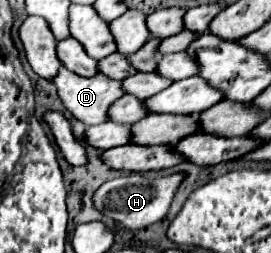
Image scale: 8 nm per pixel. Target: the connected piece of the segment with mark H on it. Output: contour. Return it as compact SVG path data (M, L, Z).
M128 173L128 175L122 175L122 177L116 177L112 181L102 183L96 189L92 201L94 201L94 207L102 215L110 217L112 221L124 225L130 231L136 231L136 229L144 229L144 227L164 219L180 181L182 181L182 175L168 175L168 177L148 179L148 177L142 177L138 173Z

